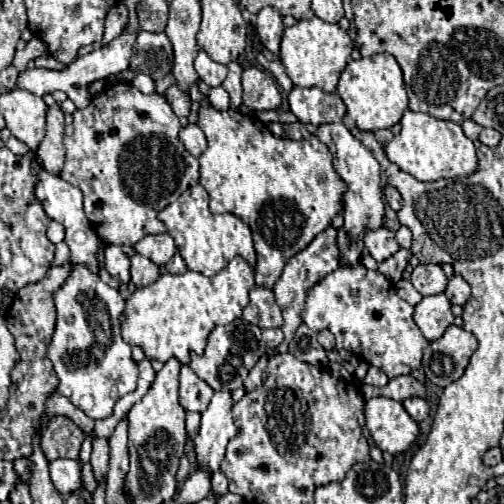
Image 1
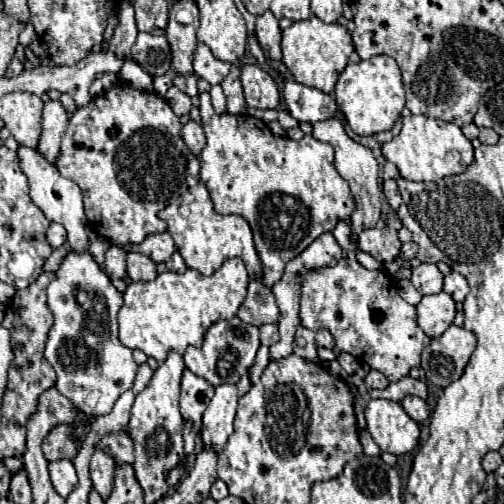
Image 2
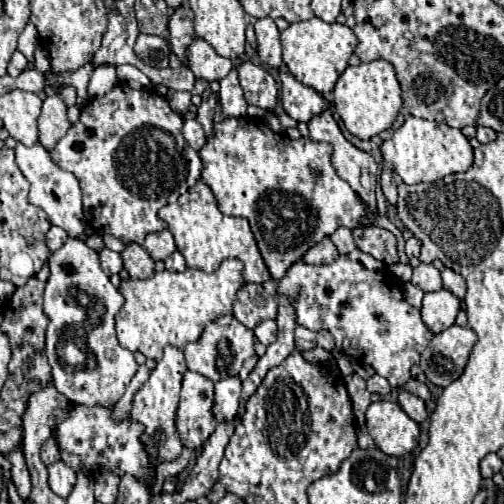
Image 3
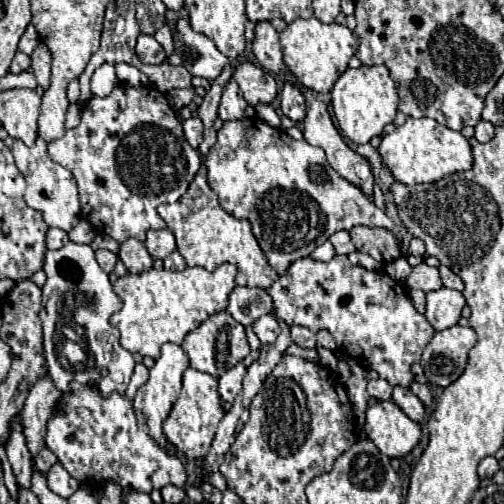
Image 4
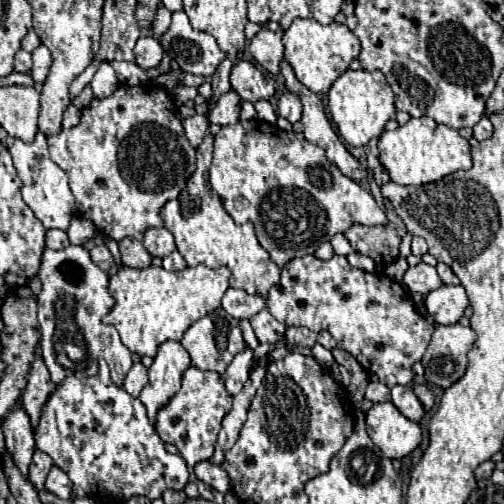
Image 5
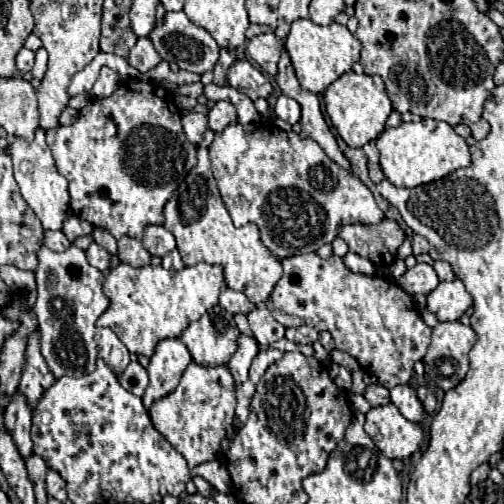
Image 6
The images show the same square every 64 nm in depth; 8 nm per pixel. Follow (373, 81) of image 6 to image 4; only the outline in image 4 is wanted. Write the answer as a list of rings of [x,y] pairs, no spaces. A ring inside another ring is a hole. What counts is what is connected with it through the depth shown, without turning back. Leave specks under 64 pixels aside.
[[[360,66],[360,68],[348,68],[334,84],[332,88],[332,108],[338,120],[340,130],[356,144],[370,142],[372,136],[380,136],[386,124],[392,124],[398,112],[398,90],[394,80],[390,78],[390,72],[386,66]]]

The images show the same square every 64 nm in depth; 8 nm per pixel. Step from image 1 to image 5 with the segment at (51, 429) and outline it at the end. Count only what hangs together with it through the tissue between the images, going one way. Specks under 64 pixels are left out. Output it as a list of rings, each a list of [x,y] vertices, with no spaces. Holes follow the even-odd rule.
[[[36,450],[34,458],[32,458],[32,464],[30,464],[30,482],[36,488],[44,488],[44,480],[46,480],[52,466],[54,466],[54,460],[48,454]]]

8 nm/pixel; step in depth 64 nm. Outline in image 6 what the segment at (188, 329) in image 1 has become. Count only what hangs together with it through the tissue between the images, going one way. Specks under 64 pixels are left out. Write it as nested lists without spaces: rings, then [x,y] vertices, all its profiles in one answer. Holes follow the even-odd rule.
[[[204,262],[188,266],[180,272],[164,270],[162,266],[152,264],[142,268],[118,264],[114,270],[104,272],[104,294],[110,298],[110,306],[100,316],[98,324],[112,328],[132,354],[150,358],[160,340],[180,338],[190,322],[196,322],[202,314],[216,306],[222,286],[224,268]]]

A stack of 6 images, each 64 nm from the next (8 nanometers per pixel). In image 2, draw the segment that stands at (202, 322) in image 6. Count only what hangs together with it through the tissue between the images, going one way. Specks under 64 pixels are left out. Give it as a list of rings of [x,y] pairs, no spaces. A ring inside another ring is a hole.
[[[240,318],[232,320],[222,320],[210,326],[210,330],[204,336],[204,344],[200,348],[188,346],[184,354],[184,364],[188,370],[192,370],[196,376],[208,380],[212,386],[220,384],[238,384],[238,380],[250,370],[254,364],[256,352],[260,348],[260,338],[258,338],[258,328],[252,324],[242,322]]]

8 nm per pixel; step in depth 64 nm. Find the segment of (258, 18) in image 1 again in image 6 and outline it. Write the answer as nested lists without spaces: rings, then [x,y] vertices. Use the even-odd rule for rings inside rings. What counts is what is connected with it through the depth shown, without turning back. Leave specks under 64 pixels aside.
[[[266,32],[266,34],[258,34],[252,40],[248,40],[246,52],[250,54],[254,62],[260,64],[264,72],[268,72],[270,76],[276,76],[276,64],[280,60],[282,46],[284,46],[282,40],[274,32]]]

